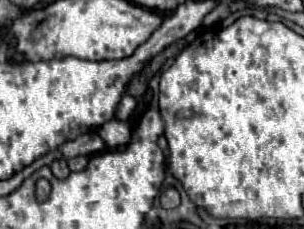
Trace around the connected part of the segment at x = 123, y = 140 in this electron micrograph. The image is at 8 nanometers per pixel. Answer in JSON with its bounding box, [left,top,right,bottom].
[99,120,131,148]

